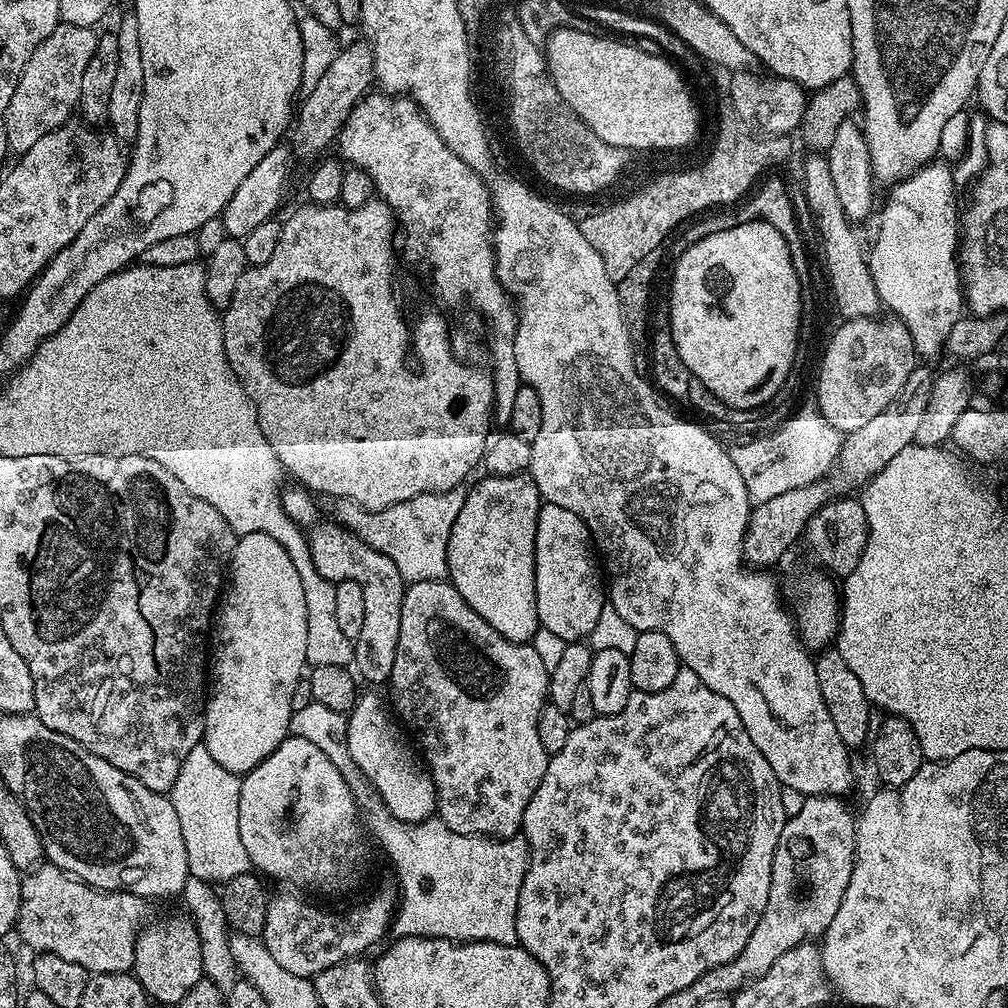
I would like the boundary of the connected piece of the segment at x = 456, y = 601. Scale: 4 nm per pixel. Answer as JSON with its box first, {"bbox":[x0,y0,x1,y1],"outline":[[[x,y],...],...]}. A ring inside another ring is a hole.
{"bbox":[390,579,550,840],"outline":[[[447,579],[418,582],[405,587],[402,598],[402,626],[398,626],[398,654],[394,654],[394,670],[390,681],[393,704],[391,707],[406,728],[408,723],[409,730],[416,735],[415,743],[418,748],[420,743],[419,751],[426,761],[426,771],[432,777],[432,784],[436,788],[436,812],[441,822],[450,830],[462,835],[505,840],[508,837],[515,837],[523,829],[526,806],[530,806],[530,798],[534,798],[534,790],[538,790],[538,782],[542,782],[542,774],[546,774],[550,755],[542,746],[542,738],[538,738],[538,718],[548,700],[549,675],[546,666],[542,666],[542,658],[538,658],[535,643],[519,644],[502,638],[498,630],[490,626],[490,622],[486,622],[478,614],[474,614],[470,606],[466,606],[462,594],[458,594],[456,587]]]}

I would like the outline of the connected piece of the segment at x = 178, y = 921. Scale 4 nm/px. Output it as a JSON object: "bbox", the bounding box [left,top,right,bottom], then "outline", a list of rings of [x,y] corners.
{"bbox":[132,916,205,1006],"outline":[[[176,916],[161,924],[149,923],[136,938],[132,972],[144,987],[149,1001],[175,1006],[190,994],[190,990],[194,990],[200,980],[205,979],[198,930],[191,919],[183,918]]]}

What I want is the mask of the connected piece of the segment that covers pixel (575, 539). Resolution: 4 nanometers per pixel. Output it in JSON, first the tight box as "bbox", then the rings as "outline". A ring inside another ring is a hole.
{"bbox":[535,502,606,643],"outline":[[[550,502],[543,503],[535,531],[535,600],[541,627],[553,631],[567,643],[587,639],[601,617],[602,609],[606,607],[604,578],[598,570],[600,571],[600,566],[594,553],[591,532],[584,524],[584,520],[562,506],[555,506]]]}

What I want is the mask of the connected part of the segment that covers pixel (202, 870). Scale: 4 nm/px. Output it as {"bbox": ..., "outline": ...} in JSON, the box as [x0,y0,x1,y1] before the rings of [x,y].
{"bbox":[170,742,250,886],"outline":[[[201,742],[186,754],[170,793],[178,823],[182,825],[182,842],[186,842],[188,874],[213,886],[222,886],[230,878],[250,871],[246,846],[242,846],[238,834],[240,782],[237,773],[218,766],[210,758],[210,750]]]}

